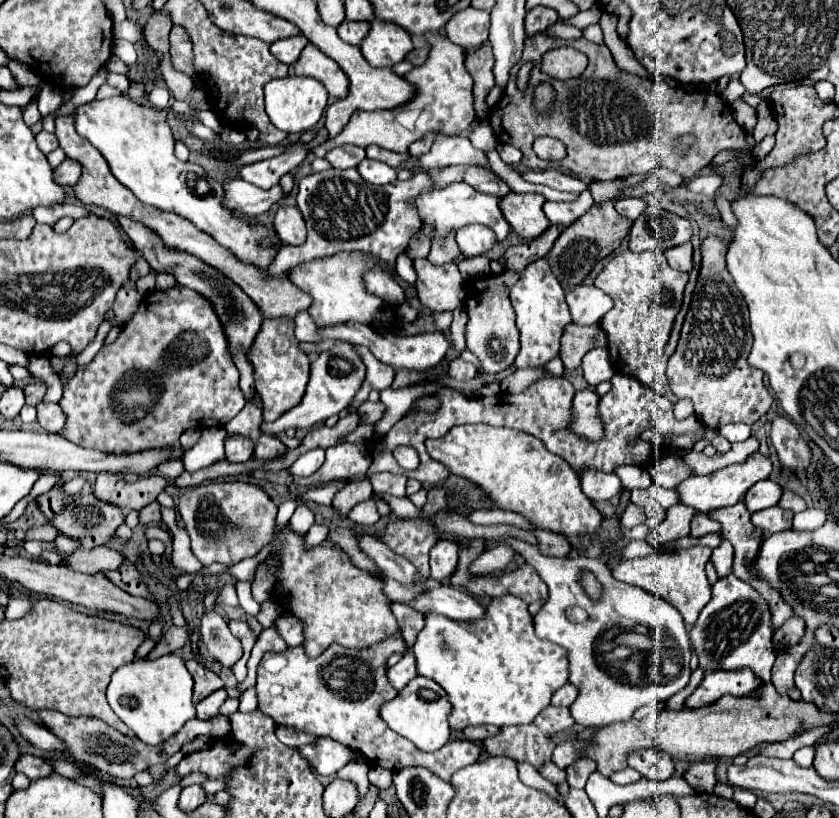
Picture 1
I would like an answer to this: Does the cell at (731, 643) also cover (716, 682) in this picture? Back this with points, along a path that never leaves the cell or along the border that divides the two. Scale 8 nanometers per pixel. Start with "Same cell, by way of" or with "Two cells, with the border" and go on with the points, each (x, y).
Two cells, with the border (706, 673), (712, 673), (719, 669), (732, 671), (739, 670), (740, 668), (751, 668), (763, 680), (763, 683)

